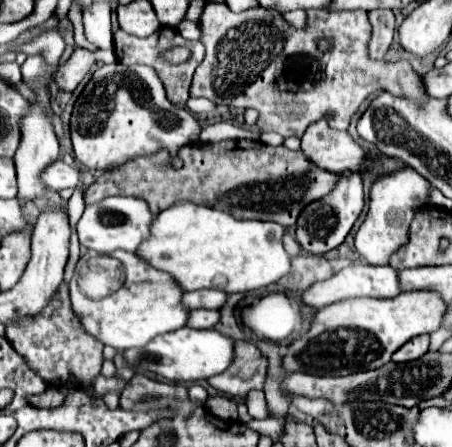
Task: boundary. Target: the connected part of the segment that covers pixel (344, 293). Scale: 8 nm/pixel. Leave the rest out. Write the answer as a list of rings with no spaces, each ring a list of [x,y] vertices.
[[[353,264],[353,266],[347,266],[339,272],[335,272],[331,278],[327,278],[323,282],[313,282],[307,290],[301,292],[301,300],[303,300],[303,304],[319,310],[323,306],[329,306],[329,304],[345,300],[345,298],[361,298],[361,296],[393,298],[397,294],[399,294],[399,278],[397,278],[395,268],[391,268],[391,266],[371,266],[371,264]]]

